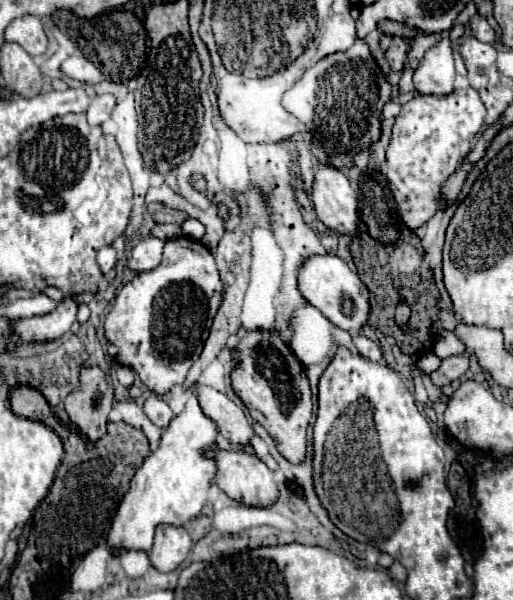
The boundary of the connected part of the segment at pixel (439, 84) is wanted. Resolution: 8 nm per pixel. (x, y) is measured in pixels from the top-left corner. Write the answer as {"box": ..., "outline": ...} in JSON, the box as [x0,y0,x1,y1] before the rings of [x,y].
{"box":[414,38,456,96],"outline":[[[442,38],[418,62],[418,68],[414,70],[414,86],[420,94],[446,96],[454,90],[454,78],[456,70],[450,40]]]}

